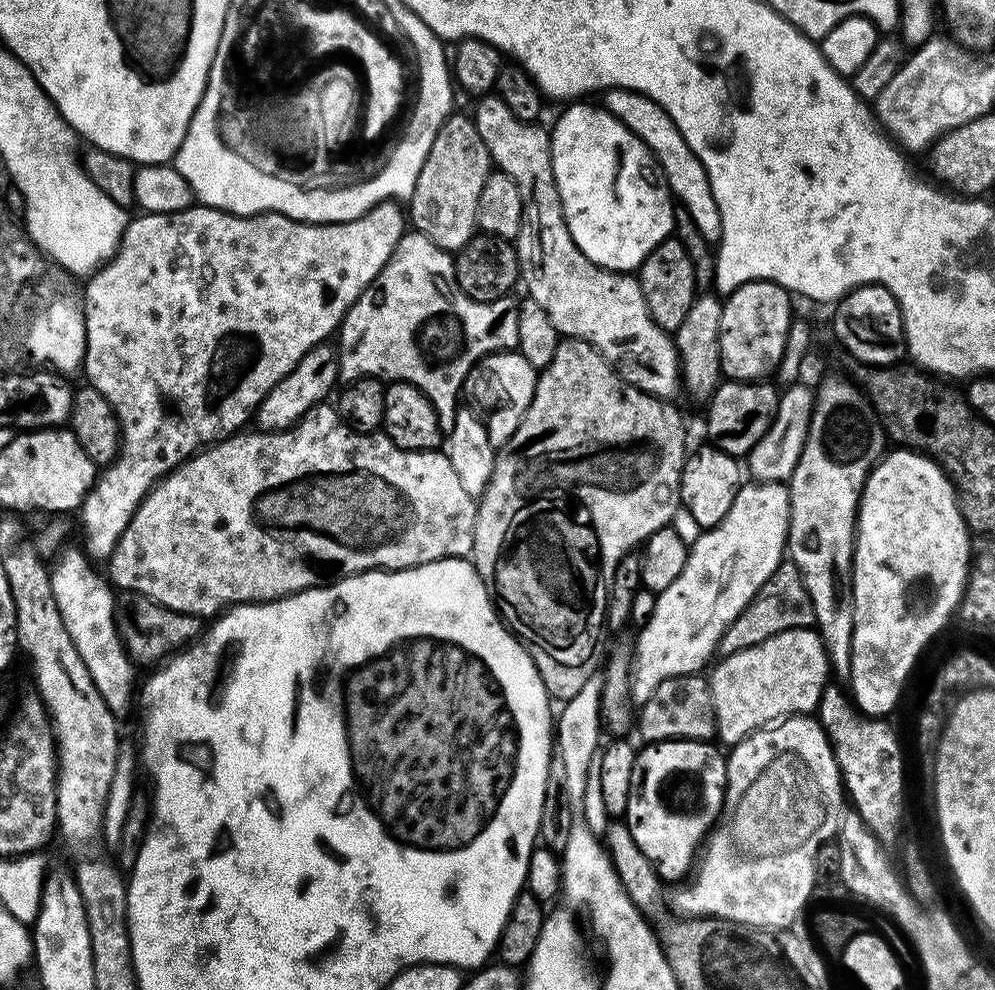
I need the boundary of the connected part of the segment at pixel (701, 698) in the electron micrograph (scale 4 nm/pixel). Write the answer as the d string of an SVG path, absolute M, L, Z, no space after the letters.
M700 674L664 679L651 698L641 707L636 724L645 743L669 739L711 739L715 735L715 712L711 707L707 679Z

